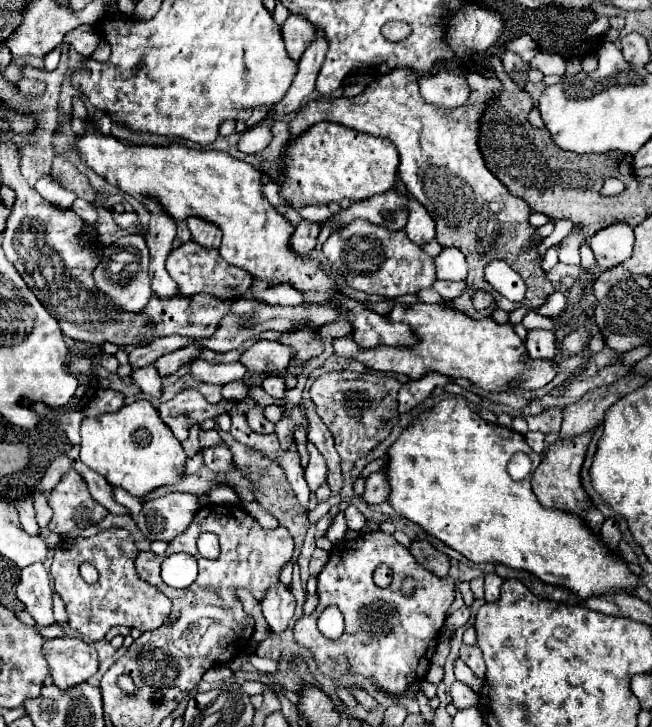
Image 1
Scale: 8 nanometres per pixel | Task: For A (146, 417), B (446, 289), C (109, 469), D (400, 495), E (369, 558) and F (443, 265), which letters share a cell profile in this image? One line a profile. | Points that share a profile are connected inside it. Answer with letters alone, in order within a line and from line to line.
A C
B
D
E
F

